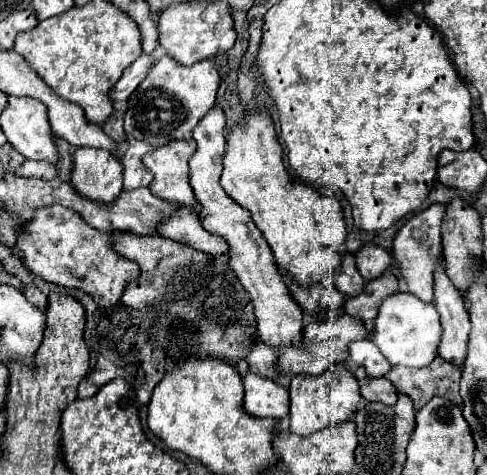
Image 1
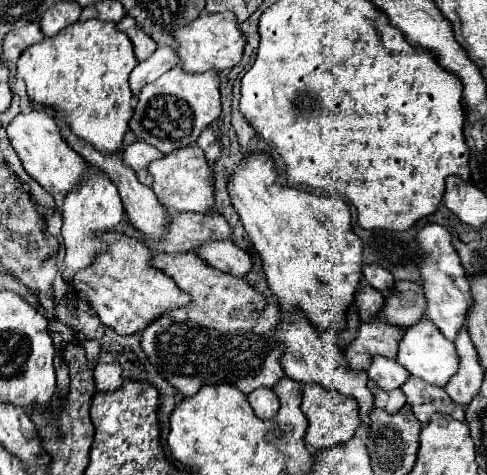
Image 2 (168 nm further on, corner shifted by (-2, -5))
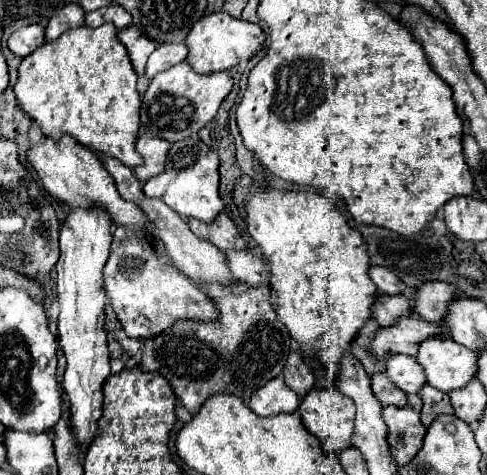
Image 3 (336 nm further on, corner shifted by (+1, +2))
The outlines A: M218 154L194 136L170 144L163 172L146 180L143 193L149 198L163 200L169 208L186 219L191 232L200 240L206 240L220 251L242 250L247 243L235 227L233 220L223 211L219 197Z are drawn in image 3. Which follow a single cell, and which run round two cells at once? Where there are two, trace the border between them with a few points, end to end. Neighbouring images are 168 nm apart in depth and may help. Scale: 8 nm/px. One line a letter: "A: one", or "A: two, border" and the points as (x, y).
A: two, border (222, 211), (211, 221), (202, 221), (192, 216), (186, 219)

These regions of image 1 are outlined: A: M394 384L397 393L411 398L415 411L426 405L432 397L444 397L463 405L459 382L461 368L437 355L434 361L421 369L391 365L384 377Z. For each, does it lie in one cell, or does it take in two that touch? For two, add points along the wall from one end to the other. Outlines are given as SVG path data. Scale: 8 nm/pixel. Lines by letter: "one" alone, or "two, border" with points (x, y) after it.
A: one

